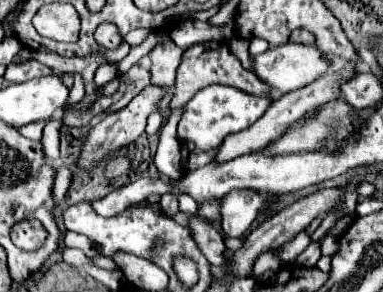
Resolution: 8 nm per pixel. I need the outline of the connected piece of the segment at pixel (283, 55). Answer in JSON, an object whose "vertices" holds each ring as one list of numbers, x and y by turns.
{"vertices":[[283,43,283,45,277,45,277,47,273,47,273,49,253,57,253,71,255,71,255,75,263,83,271,85,273,89,277,89,281,93,297,91,297,89,313,83,327,69,329,69,329,63,323,59,323,55,315,47,299,45,299,43]]}

